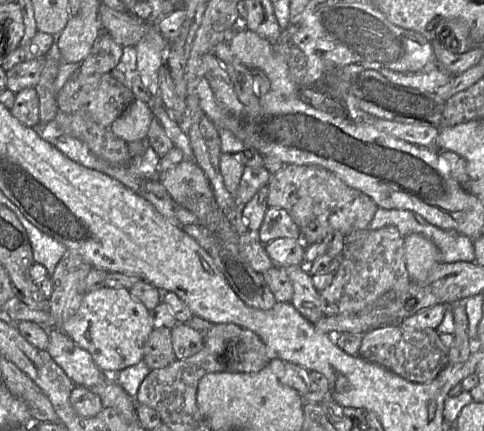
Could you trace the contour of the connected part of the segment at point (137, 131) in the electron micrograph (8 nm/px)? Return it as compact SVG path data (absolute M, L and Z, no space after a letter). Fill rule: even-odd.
M134 98L125 111L112 123L110 130L127 143L146 139L154 114L149 106Z

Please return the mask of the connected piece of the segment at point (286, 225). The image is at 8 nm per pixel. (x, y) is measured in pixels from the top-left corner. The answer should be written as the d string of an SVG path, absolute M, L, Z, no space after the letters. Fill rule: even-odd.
M269 206L255 237L266 245L278 238L300 239L301 234L299 227L286 210Z

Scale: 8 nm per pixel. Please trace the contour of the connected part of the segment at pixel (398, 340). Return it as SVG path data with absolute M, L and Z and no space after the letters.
M399 325L364 333L359 356L414 383L431 382L449 364L449 348L441 341L436 329L403 330Z

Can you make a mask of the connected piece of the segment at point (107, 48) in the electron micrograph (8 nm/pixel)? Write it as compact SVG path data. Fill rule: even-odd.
M107 31L100 33L90 54L79 64L77 72L85 76L108 73L117 67L122 54L123 46Z

